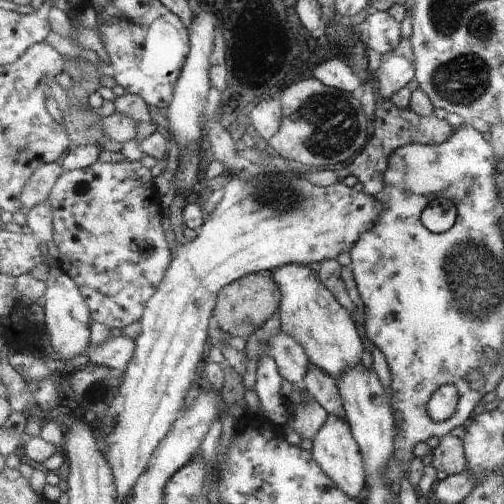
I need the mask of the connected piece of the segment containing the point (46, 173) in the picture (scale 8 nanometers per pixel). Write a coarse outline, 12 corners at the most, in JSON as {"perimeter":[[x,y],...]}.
{"perimeter":[[60,162],[40,166],[23,190],[25,210],[45,202],[63,176]]}

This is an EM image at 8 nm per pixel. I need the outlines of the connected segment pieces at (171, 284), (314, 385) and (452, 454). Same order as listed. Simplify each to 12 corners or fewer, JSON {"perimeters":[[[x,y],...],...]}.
{"perimeters":[[[273,164],[217,208],[147,302],[101,417],[119,502],[170,433],[219,293],[350,254],[383,208]],[[309,362],[302,387],[348,420],[336,379]],[[447,435],[433,449],[436,471],[468,470],[464,440]]]}

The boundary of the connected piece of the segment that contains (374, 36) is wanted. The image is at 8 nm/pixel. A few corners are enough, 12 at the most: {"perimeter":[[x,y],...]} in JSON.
{"perimeter":[[378,11],[361,25],[369,50],[389,54],[401,44],[401,24]]}

